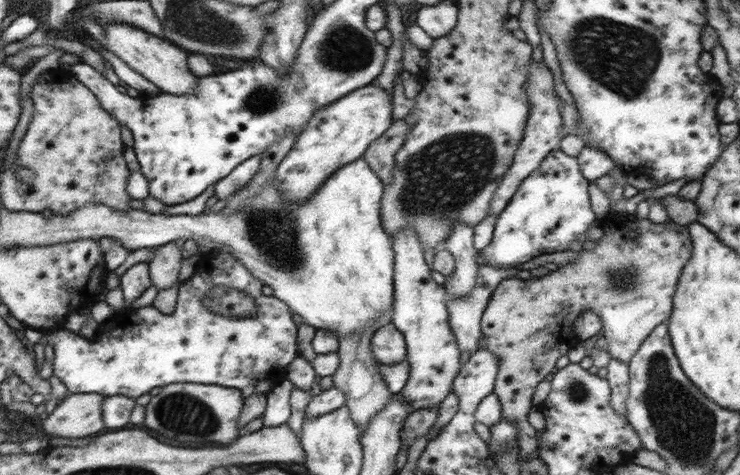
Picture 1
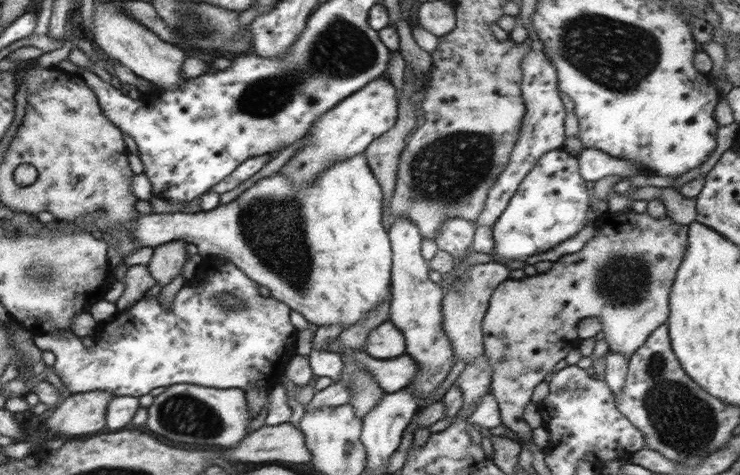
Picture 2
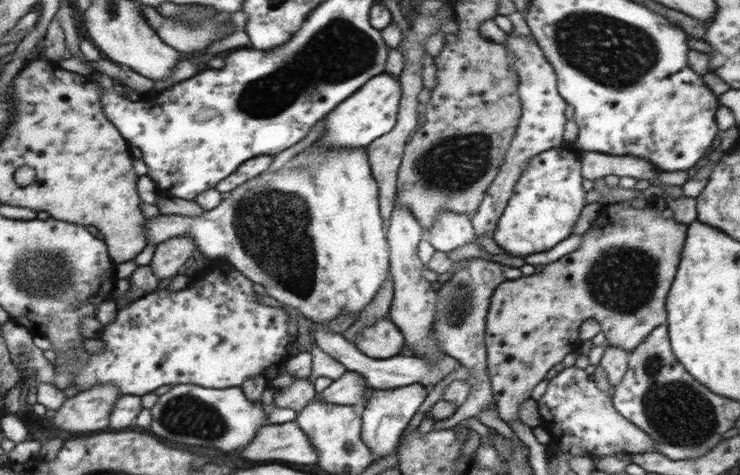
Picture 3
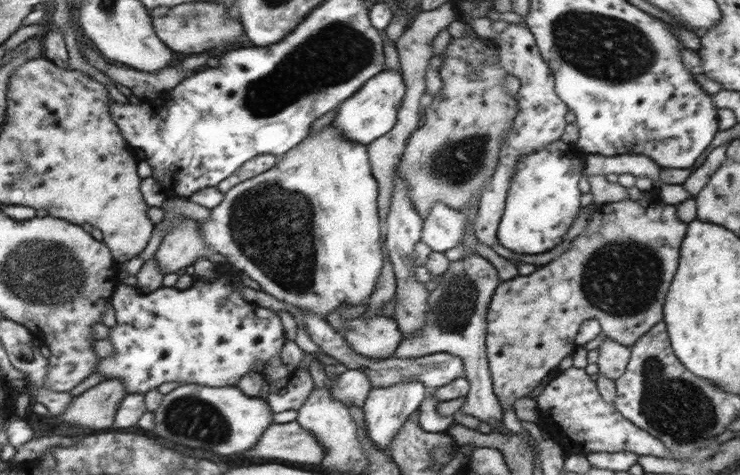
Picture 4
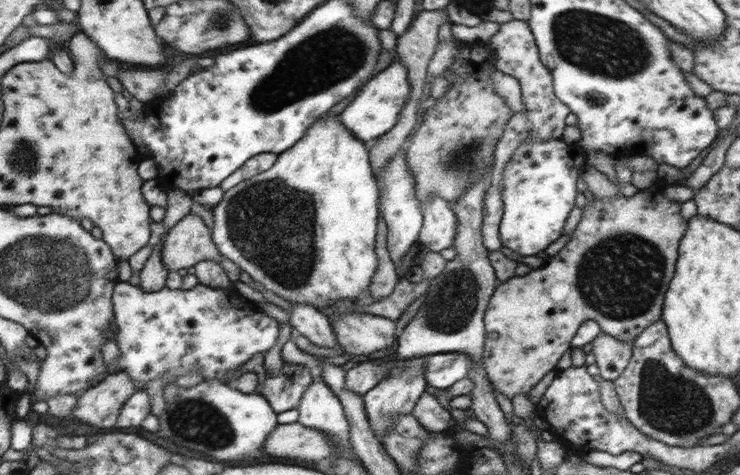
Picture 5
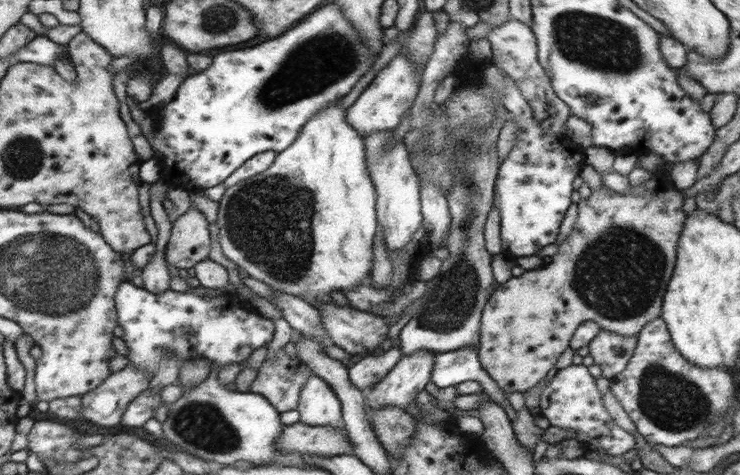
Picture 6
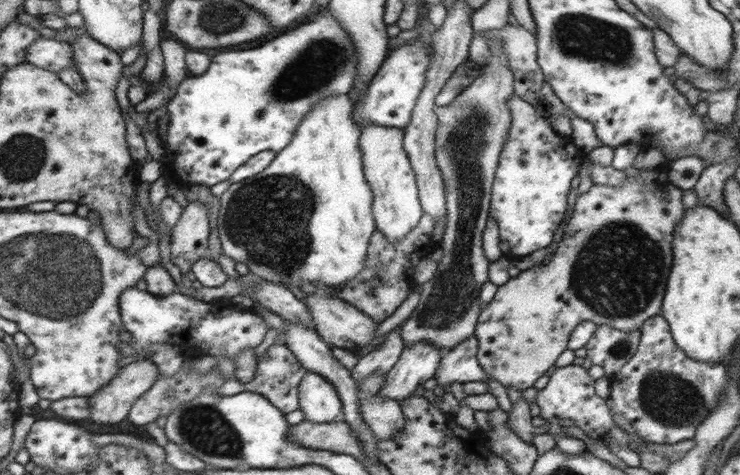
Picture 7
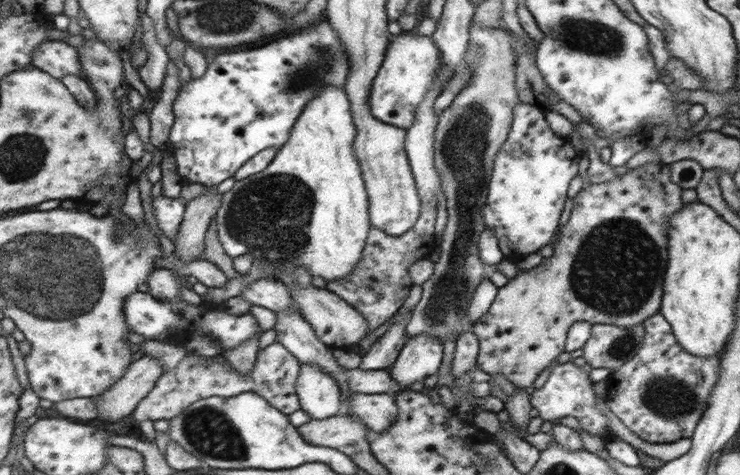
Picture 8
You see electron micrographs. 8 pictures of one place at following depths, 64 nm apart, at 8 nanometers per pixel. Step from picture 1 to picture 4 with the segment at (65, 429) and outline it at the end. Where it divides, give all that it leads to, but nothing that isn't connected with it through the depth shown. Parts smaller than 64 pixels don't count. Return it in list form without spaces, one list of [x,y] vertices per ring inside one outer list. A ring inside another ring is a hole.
[[[106,379],[73,397],[68,408],[58,418],[82,428],[110,430],[116,420],[117,409],[128,392],[124,381]]]

